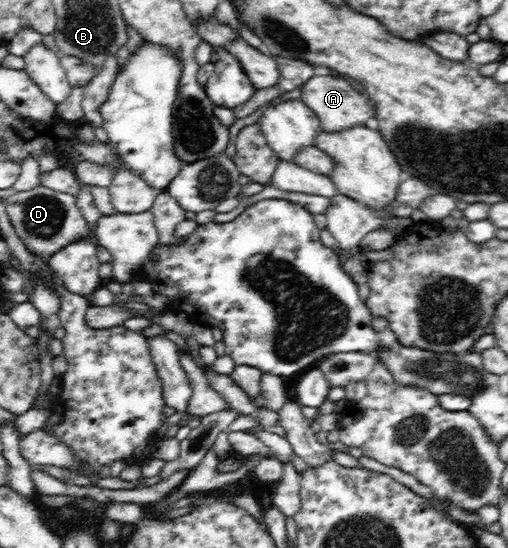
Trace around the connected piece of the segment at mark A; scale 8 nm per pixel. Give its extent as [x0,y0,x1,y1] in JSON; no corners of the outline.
[300,75,376,132]

